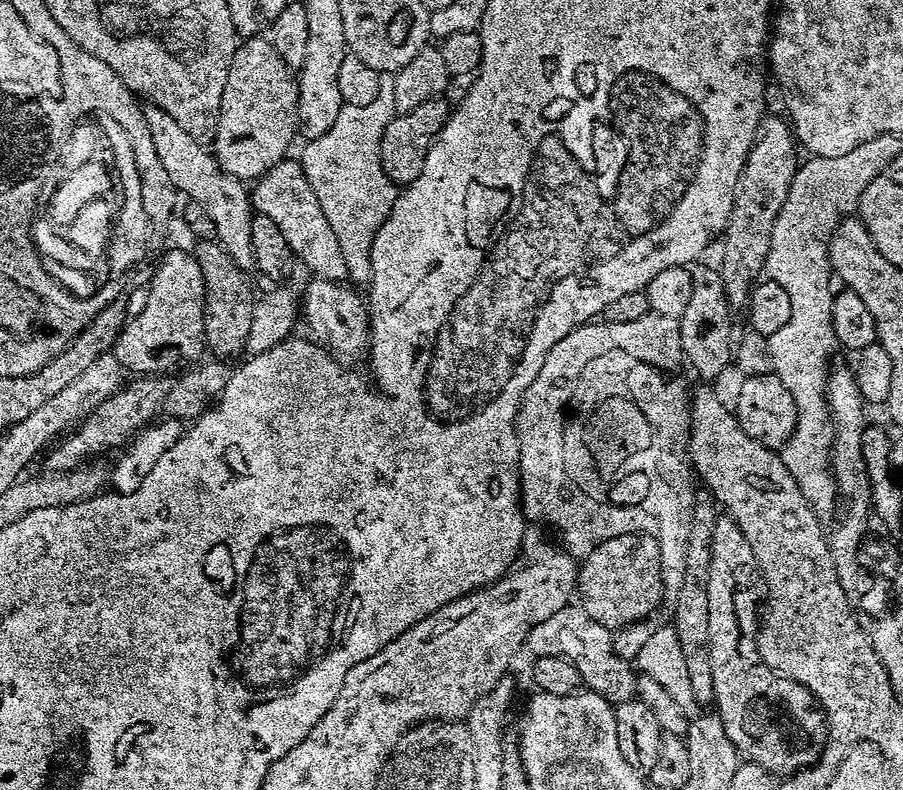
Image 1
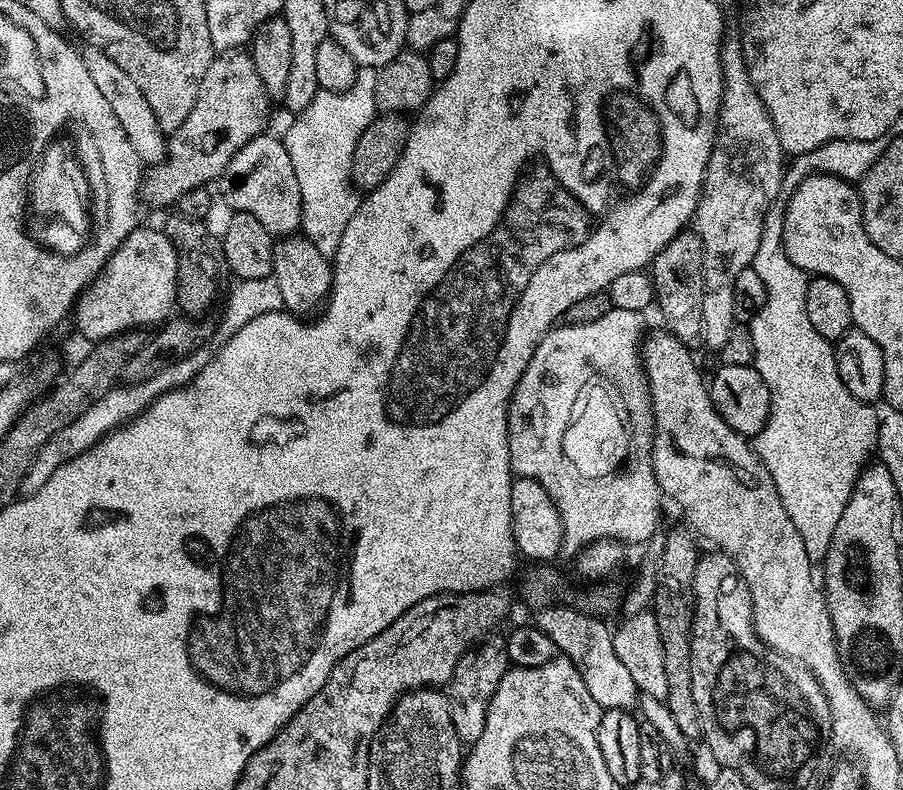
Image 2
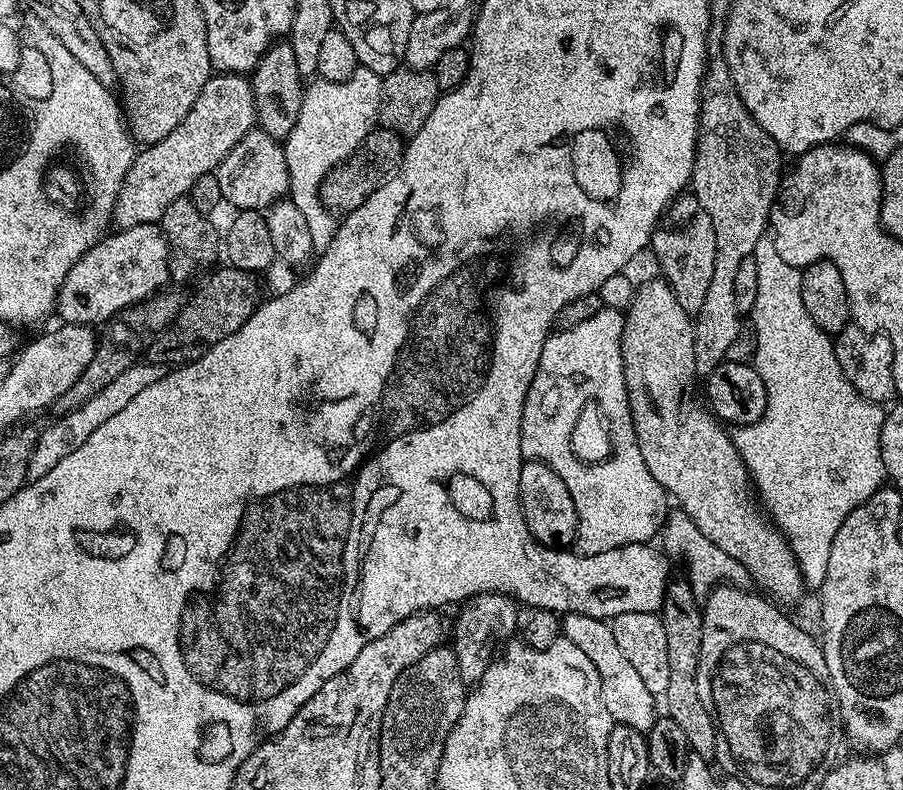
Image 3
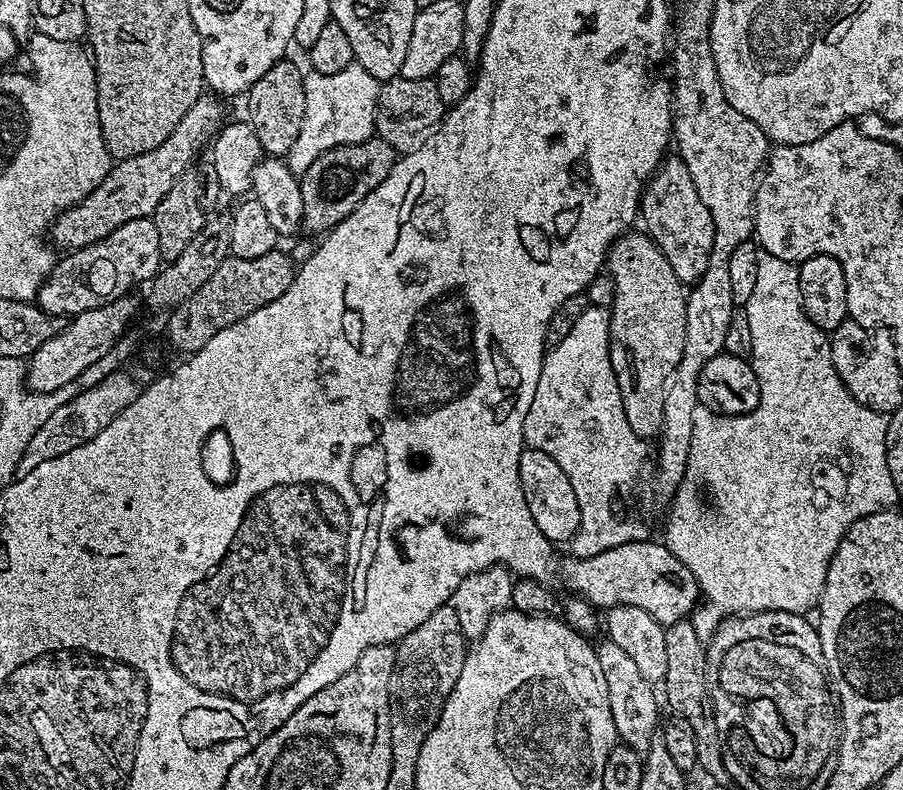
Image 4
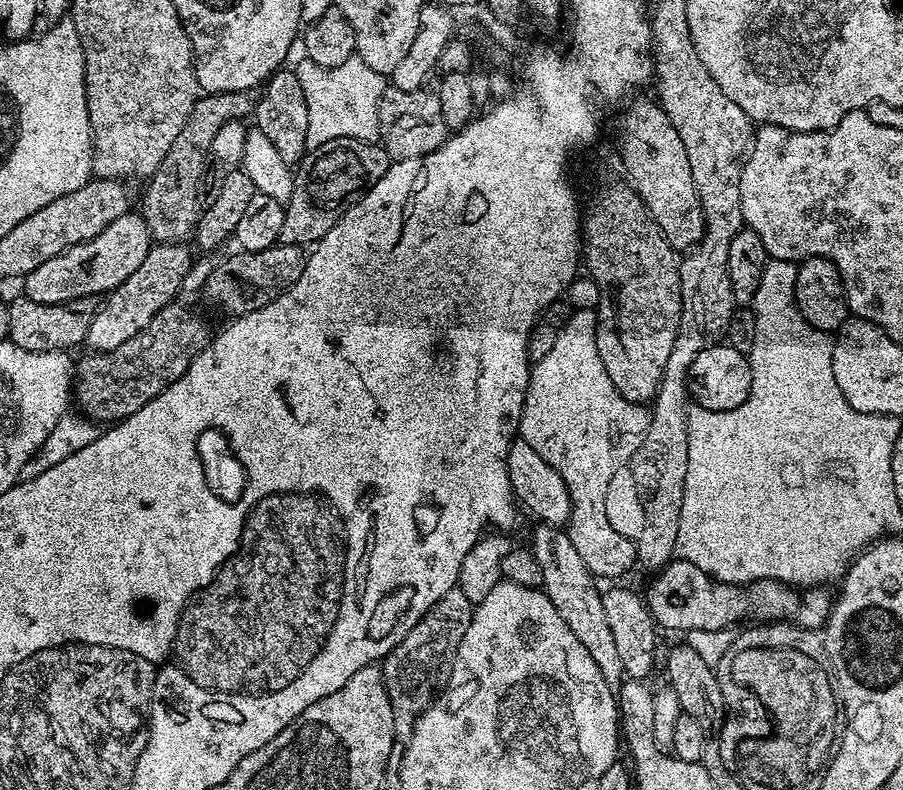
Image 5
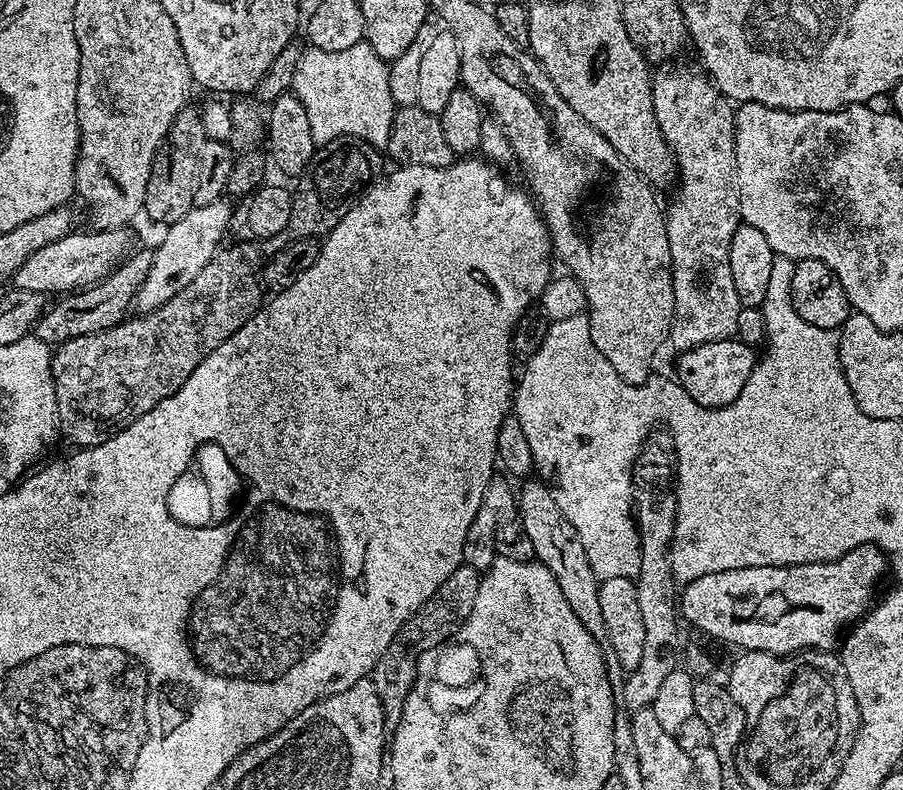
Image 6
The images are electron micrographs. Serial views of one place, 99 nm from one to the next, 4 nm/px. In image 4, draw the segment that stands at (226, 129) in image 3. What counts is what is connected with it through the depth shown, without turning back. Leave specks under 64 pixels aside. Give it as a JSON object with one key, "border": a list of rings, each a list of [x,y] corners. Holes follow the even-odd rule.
{"border":[[[212,94],[200,96],[198,102],[194,102],[194,106],[186,110],[182,122],[174,126],[174,134],[170,134],[170,138],[166,138],[162,146],[154,146],[154,150],[146,150],[146,154],[117,159],[94,191],[86,194],[82,202],[70,206],[52,221],[51,243],[57,249],[62,248],[60,250],[88,247],[92,243],[102,242],[126,222],[155,217],[158,202],[162,202],[162,198],[170,194],[170,186],[174,186],[176,179],[197,163],[196,155],[203,148],[205,151],[206,145],[225,123],[224,108],[219,102],[221,103]]]}

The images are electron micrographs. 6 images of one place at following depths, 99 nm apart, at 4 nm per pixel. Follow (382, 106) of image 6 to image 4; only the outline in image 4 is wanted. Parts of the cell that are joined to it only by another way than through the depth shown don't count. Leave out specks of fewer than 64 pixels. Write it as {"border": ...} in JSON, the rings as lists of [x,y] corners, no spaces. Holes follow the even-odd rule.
{"border":[[[353,62],[338,74],[318,74],[309,71],[304,78],[306,86],[306,118],[302,118],[302,130],[298,142],[290,146],[286,163],[290,171],[303,174],[326,150],[338,146],[360,144],[373,139],[376,130],[376,99],[381,81],[376,80],[363,66]]]}

